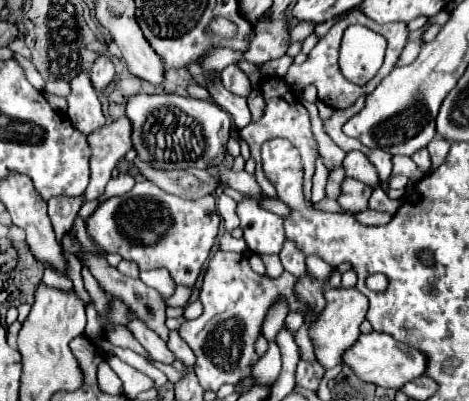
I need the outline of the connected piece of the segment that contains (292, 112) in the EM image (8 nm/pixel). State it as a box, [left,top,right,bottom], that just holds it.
[239,78,319,198]

